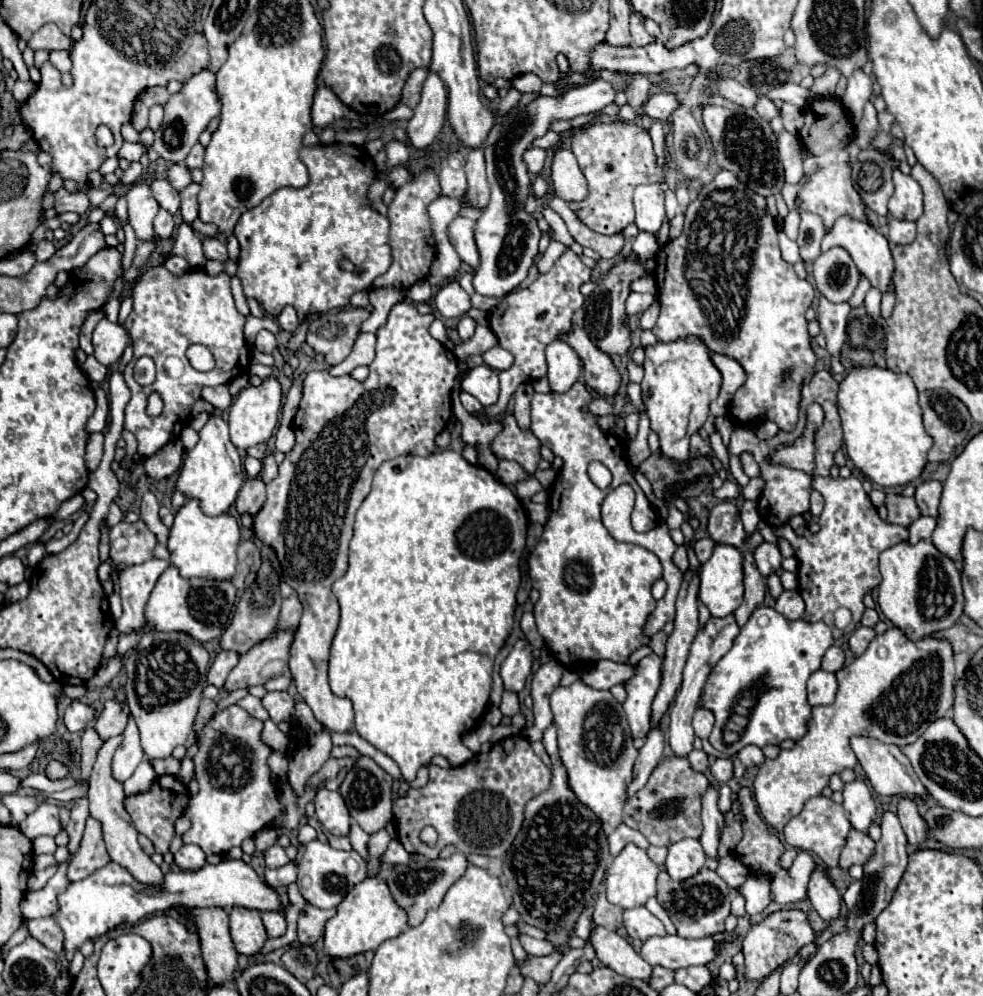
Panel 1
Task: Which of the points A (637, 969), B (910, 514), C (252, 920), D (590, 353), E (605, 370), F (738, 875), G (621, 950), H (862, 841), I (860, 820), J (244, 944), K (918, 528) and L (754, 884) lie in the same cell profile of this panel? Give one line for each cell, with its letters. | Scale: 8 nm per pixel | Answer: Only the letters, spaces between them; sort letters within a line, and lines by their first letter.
A G
B
C J
D E
F
H
I
K
L

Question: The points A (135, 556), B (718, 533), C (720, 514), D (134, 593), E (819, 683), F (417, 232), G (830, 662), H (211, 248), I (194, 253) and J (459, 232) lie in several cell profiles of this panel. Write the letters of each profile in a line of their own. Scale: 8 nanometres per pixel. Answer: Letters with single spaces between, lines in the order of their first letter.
A
B C
D
E
F
G
H
I
J

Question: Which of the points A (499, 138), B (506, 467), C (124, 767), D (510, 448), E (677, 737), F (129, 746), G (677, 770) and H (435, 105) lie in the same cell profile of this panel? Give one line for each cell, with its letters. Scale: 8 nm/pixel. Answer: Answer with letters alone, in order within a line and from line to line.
A
B
C F
D
E
G
H

